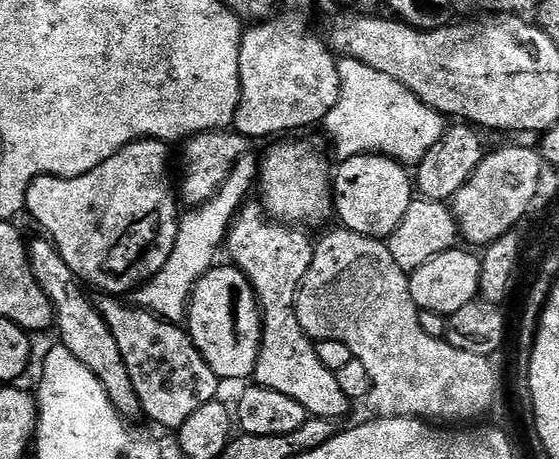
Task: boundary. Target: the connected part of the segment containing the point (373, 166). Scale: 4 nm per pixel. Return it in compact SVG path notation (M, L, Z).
M379 153L355 155L340 161L337 167L339 171L333 174L333 199L334 213L343 221L340 223L361 236L390 238L413 201L413 178L408 167Z

